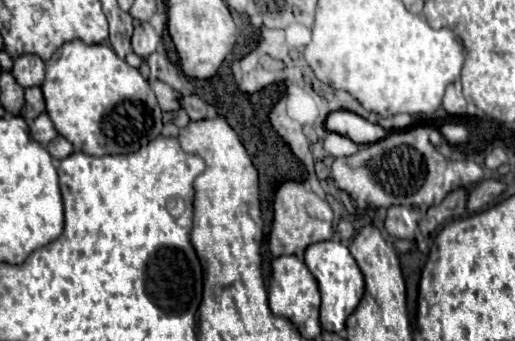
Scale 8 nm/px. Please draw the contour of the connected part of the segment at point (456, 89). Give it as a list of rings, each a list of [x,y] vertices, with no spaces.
[[[452,83],[452,85],[446,89],[442,107],[446,109],[448,115],[466,115],[466,99],[464,99],[464,95],[462,95],[460,85],[454,85],[454,83]]]

